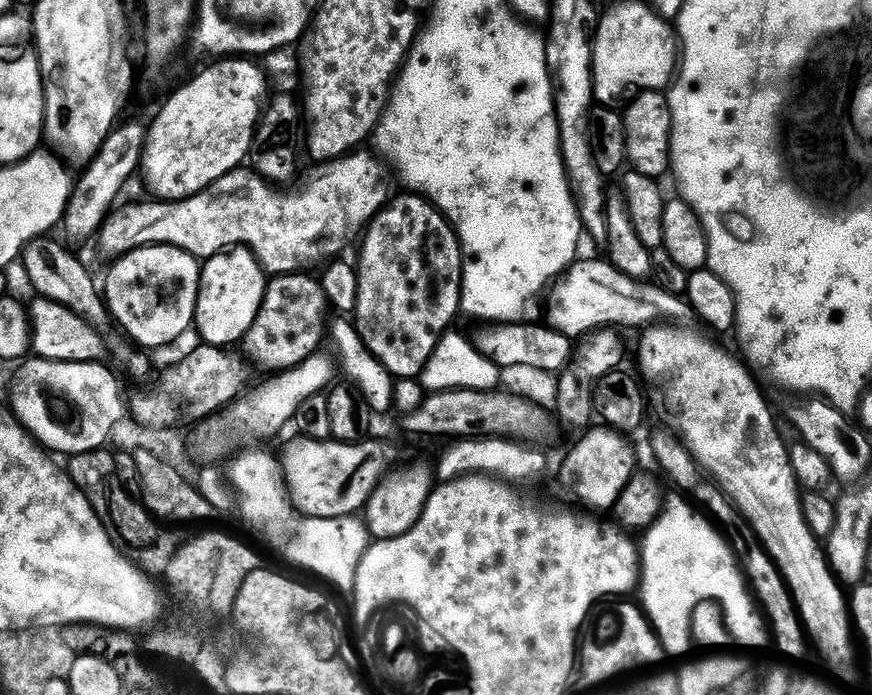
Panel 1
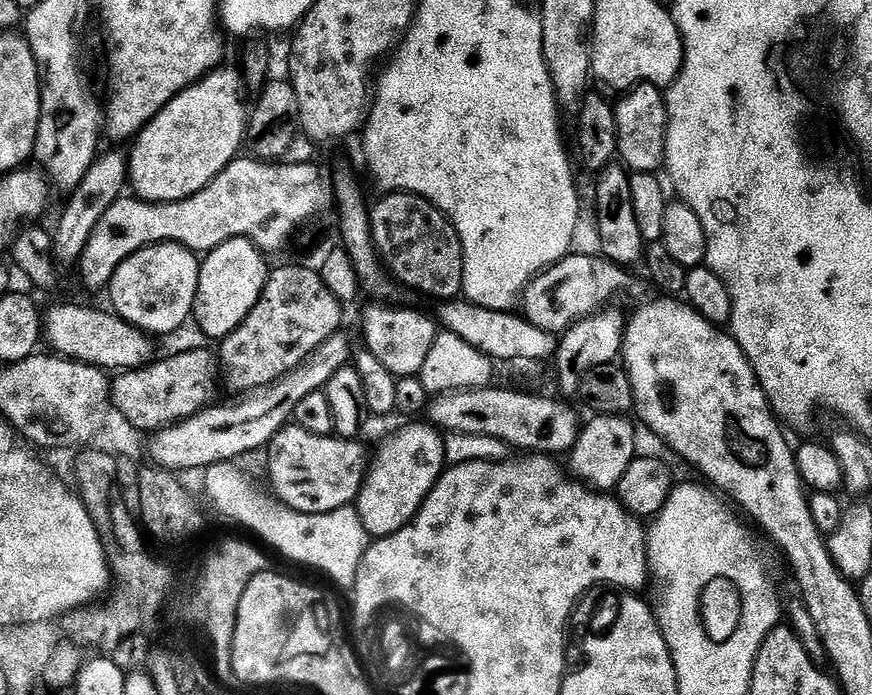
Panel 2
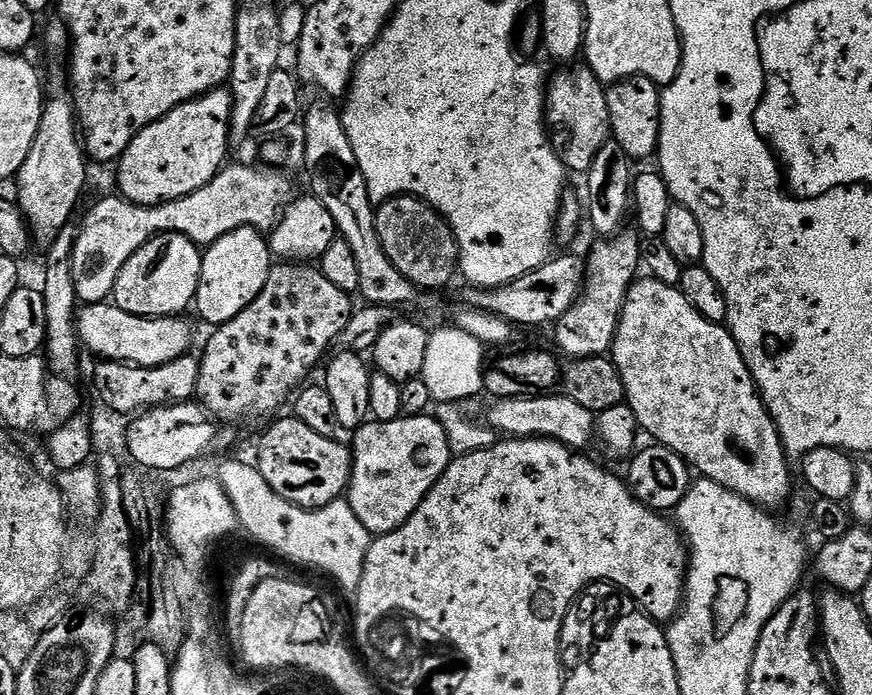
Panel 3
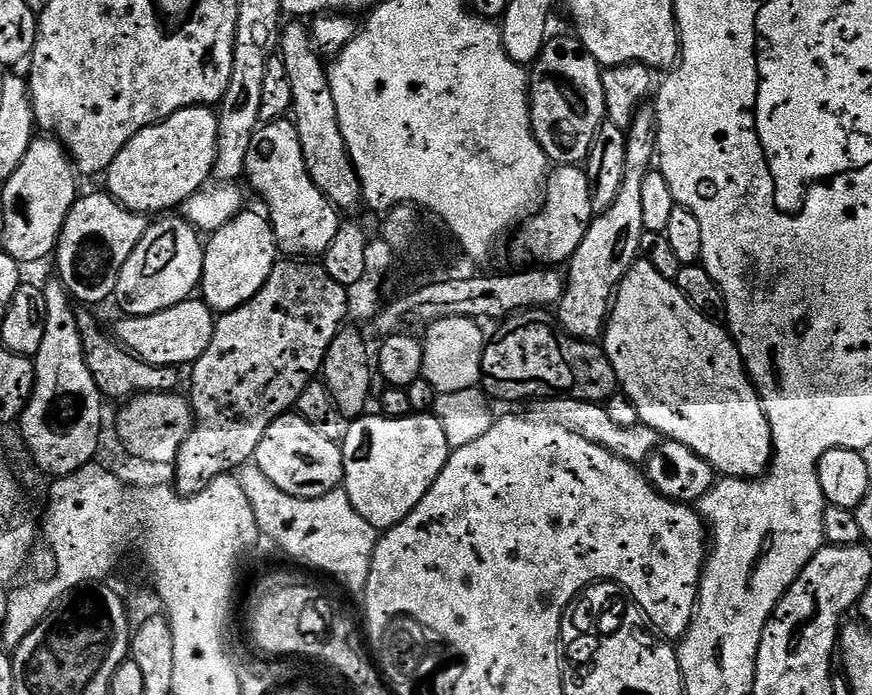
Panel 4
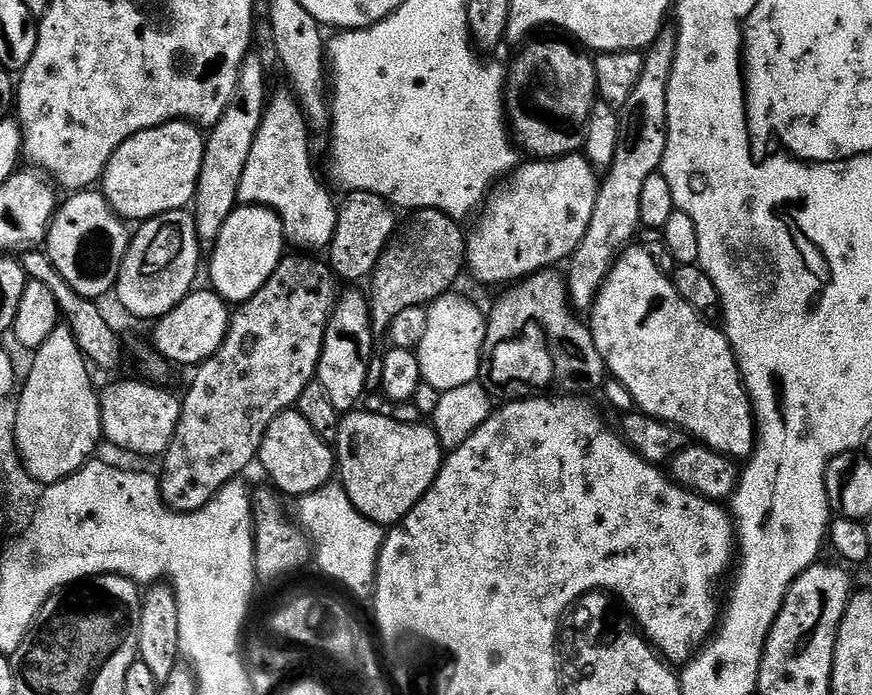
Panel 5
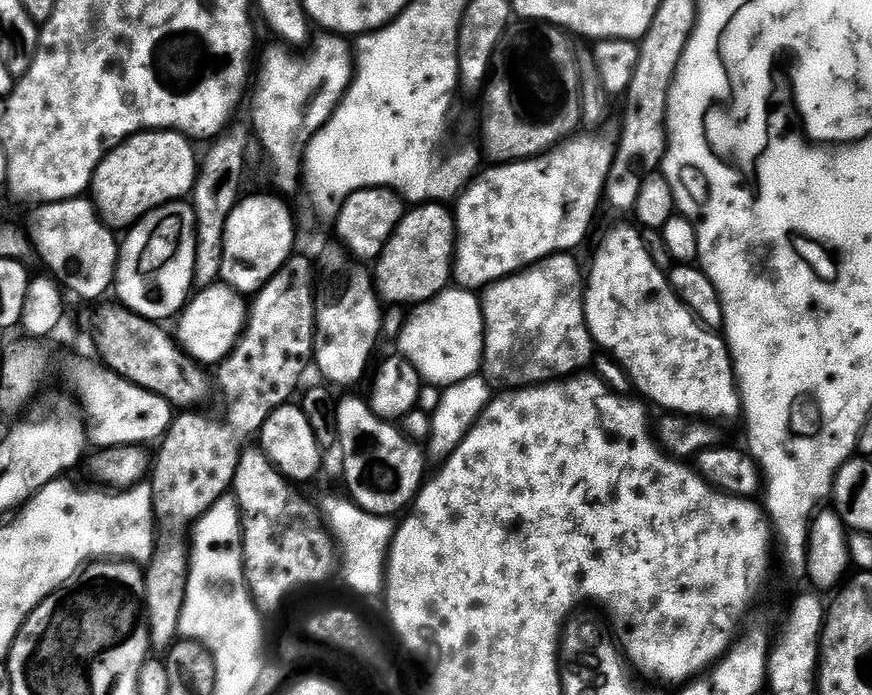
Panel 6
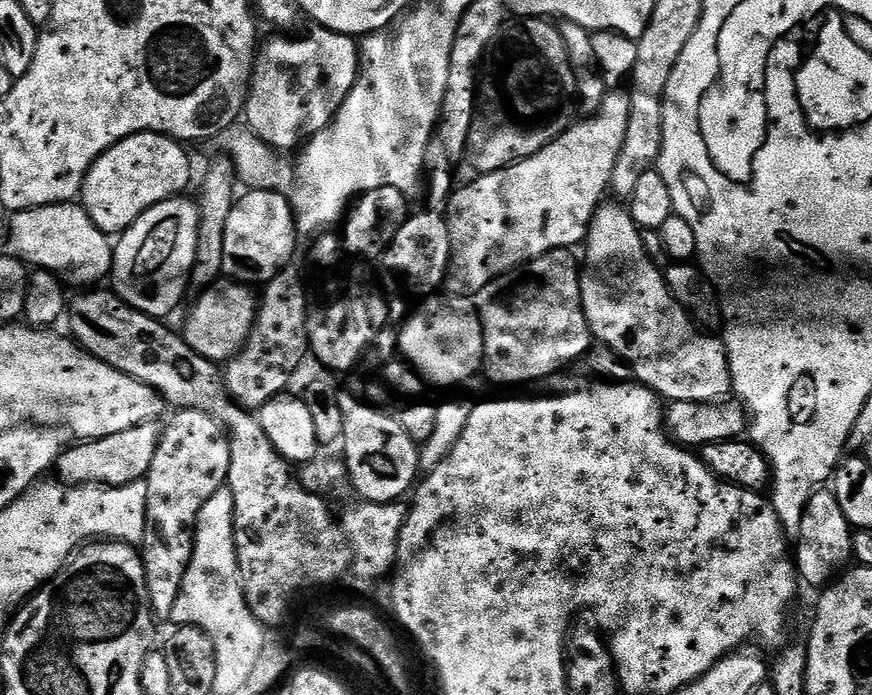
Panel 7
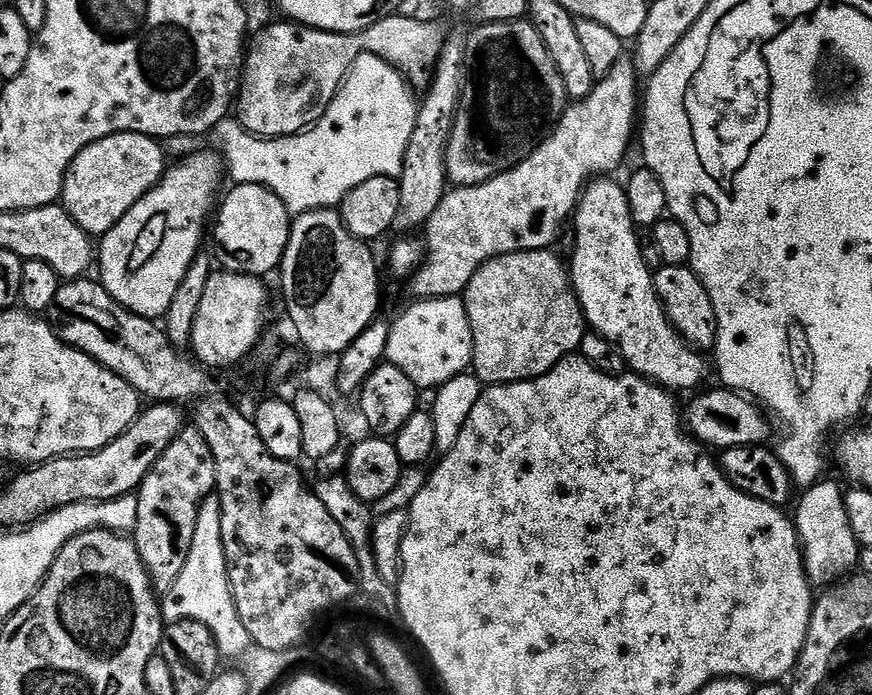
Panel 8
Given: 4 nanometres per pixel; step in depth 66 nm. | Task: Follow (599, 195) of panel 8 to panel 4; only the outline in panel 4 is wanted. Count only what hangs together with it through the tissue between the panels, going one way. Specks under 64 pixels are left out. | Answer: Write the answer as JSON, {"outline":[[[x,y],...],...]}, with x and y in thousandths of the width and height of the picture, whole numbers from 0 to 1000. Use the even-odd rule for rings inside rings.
{"outline":[[[731,373],[725,387],[713,400],[711,414],[706,419],[706,430],[702,435],[702,446],[697,452],[697,466],[693,471],[690,499],[698,521],[704,527],[708,554],[731,587],[733,609],[745,613],[757,623],[758,629],[778,636],[782,642],[791,642],[791,647],[796,647],[796,653],[814,665],[817,673],[820,673],[827,686],[872,688],[880,681],[881,671],[885,665],[885,614],[878,601],[878,590],[872,577],[872,567],[858,538],[856,521],[849,514],[849,506],[844,501],[844,491],[839,488],[834,471],[827,469],[822,462],[810,459],[804,449],[796,446],[796,440],[791,440],[782,417],[778,417],[778,412],[772,404],[759,400],[759,394],[755,394],[755,388],[750,388],[750,383],[743,374]]]}

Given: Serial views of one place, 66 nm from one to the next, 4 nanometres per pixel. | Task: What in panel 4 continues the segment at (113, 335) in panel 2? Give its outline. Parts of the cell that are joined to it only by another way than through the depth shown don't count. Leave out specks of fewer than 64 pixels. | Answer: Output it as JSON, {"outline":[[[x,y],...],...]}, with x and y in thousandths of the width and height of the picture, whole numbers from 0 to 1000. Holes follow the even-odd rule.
{"outline":[[[217,429],[206,437],[195,440],[171,455],[143,453],[133,466],[131,483],[148,506],[161,514],[169,524],[182,529],[202,529],[212,524],[219,527],[241,498],[241,486],[248,473],[249,456],[229,429]]]}

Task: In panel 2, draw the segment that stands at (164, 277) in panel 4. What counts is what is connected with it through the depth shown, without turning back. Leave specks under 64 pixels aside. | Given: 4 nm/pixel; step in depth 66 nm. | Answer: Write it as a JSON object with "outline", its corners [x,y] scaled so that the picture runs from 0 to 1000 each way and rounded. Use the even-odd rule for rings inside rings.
{"outline":[[[173,351],[135,383],[128,396],[128,407],[122,416],[122,424],[128,430],[127,442],[134,455],[167,479],[180,478],[180,485],[187,486],[219,456],[227,417],[229,381],[226,364],[210,351]]]}

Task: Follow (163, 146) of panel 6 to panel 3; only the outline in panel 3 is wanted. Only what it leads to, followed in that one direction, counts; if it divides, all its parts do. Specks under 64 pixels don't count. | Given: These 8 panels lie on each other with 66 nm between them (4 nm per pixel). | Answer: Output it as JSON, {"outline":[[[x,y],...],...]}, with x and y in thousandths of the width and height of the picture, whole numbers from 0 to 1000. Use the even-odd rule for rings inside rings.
{"outline":[[[253,124],[235,138],[205,150],[195,164],[167,181],[151,200],[135,232],[136,281],[151,294],[177,296],[217,282],[236,268],[263,229],[265,168],[266,134]]]}

